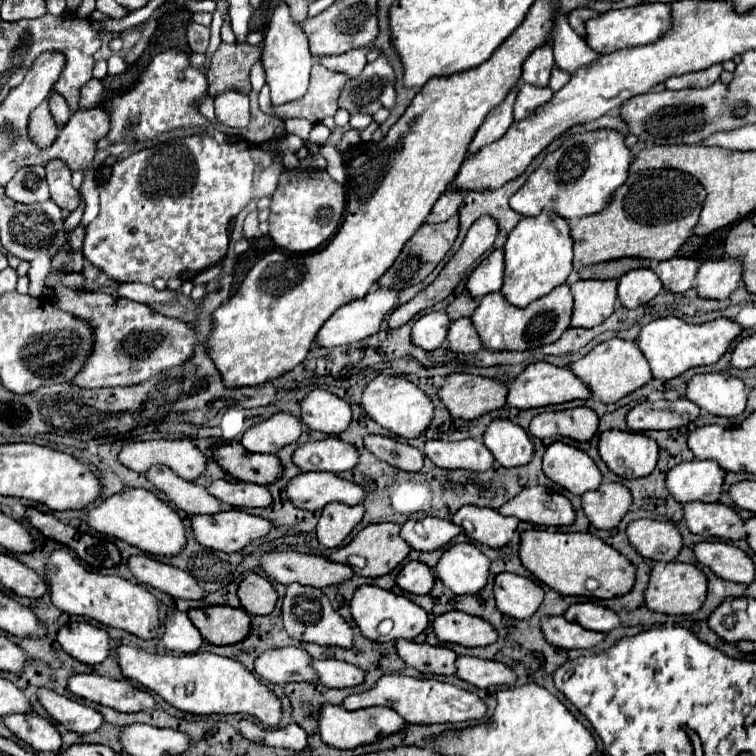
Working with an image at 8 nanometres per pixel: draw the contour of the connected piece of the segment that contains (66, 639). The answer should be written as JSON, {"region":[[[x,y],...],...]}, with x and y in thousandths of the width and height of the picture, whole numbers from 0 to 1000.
{"region":[[[93,823],[77,833],[74,847],[93,868],[116,881],[135,878],[148,857],[146,839],[116,823]]]}

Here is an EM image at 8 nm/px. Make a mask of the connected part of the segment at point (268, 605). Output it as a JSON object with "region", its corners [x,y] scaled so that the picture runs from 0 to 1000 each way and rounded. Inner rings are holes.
{"region":[[[331,757],[315,778],[315,791],[320,804],[331,812],[357,812],[365,804],[368,783],[362,780],[360,770],[339,757]]]}

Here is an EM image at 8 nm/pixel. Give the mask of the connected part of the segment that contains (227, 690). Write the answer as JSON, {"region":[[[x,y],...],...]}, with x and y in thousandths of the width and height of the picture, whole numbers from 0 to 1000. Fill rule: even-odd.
{"region":[[[159,854],[156,876],[167,897],[206,915],[235,939],[251,944],[325,944],[341,950],[349,960],[368,960],[373,952],[370,923],[310,870],[294,870],[278,862],[212,868],[185,857]]]}

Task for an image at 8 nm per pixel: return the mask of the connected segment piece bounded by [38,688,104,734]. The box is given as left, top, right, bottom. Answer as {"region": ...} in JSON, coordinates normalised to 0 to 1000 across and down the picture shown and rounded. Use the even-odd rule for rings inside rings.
{"region":[[[53,910],[50,923],[58,931],[58,937],[63,939],[63,944],[77,958],[87,960],[95,968],[116,971],[116,968],[127,968],[138,958],[138,947],[130,939],[124,939],[108,929],[93,926],[87,921],[79,921],[63,910]]]}

